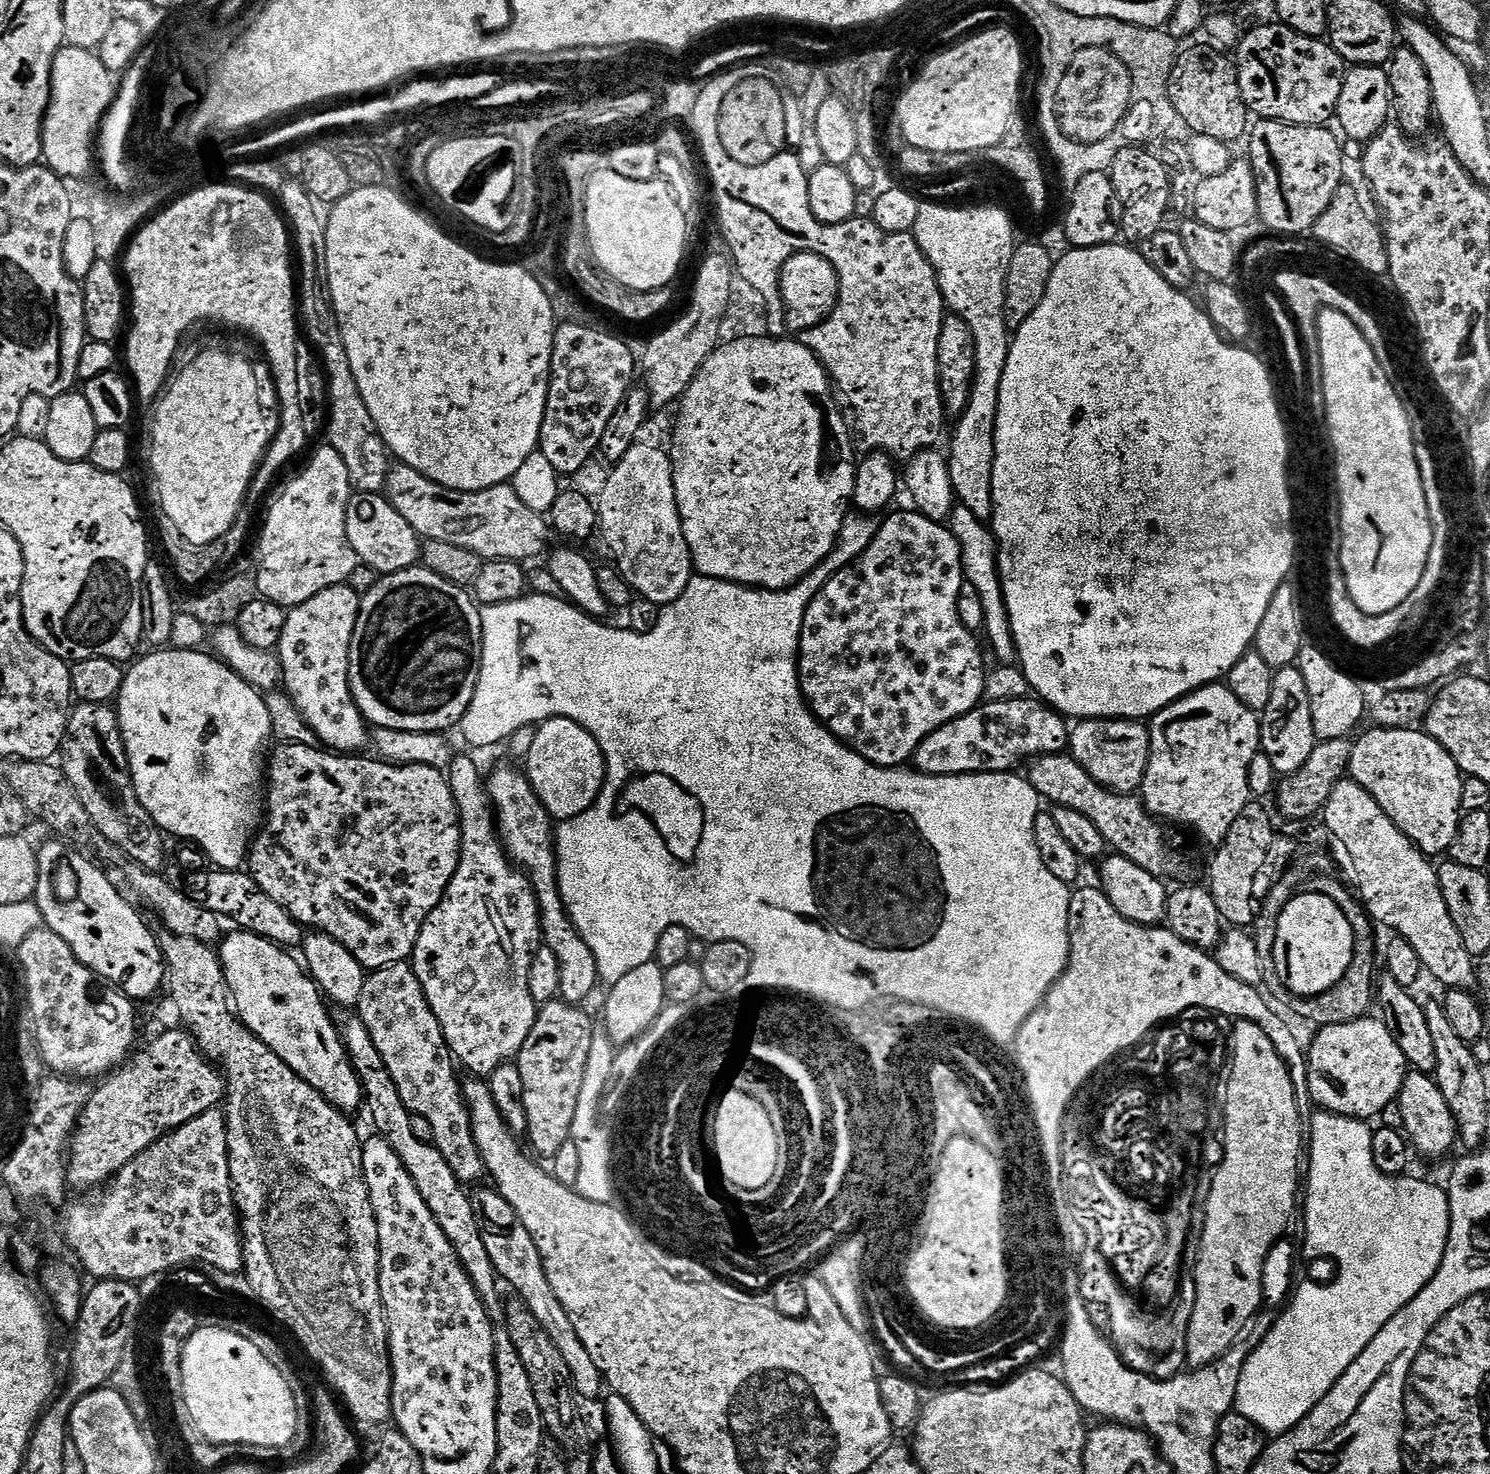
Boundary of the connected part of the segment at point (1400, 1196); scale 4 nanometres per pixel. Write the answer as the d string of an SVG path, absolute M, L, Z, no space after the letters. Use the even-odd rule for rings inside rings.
M1320 1110L1311 1117L1310 1123L1312 1157L1309 1160L1307 1157L1306 1160L1308 1201L1305 1204L1303 1201L1302 1216L1304 1212L1305 1218L1312 1224L1319 1220L1332 1224L1332 1252L1314 1249L1312 1264L1316 1268L1341 1267L1340 1276L1344 1279L1345 1286L1356 1289L1351 1296L1344 1292L1343 1286L1336 1280L1329 1284L1304 1284L1300 1289L1297 1287L1290 1300L1292 1305L1284 1313L1281 1311L1277 1315L1276 1322L1264 1341L1250 1354L1242 1379L1238 1382L1235 1411L1250 1418L1254 1426L1258 1426L1272 1438L1289 1432L1293 1424L1300 1424L1302 1418L1306 1418L1306 1414L1310 1414L1310 1410L1318 1406L1318 1402L1322 1402L1324 1393L1329 1392L1340 1375L1356 1361L1356 1356L1362 1354L1366 1346L1370 1346L1378 1330L1382 1330L1382 1326L1386 1326L1386 1322L1390 1322L1394 1314L1401 1312L1431 1282L1438 1266L1442 1266L1452 1225L1448 1193L1441 1185L1439 1188L1424 1180L1411 1180L1408 1174L1387 1176L1378 1170L1371 1154L1373 1129L1365 1121L1349 1116L1335 1116L1333 1112ZM1344 1260L1373 1260L1376 1296L1364 1300L1364 1292L1371 1290L1372 1280L1368 1276L1360 1276L1364 1272L1362 1265L1344 1264Z

